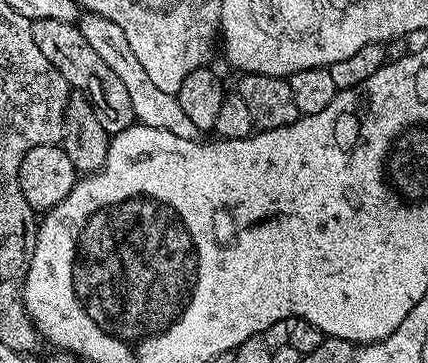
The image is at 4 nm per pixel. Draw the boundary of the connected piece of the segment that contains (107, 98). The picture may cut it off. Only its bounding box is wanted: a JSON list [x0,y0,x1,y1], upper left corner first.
[32,19,134,135]

